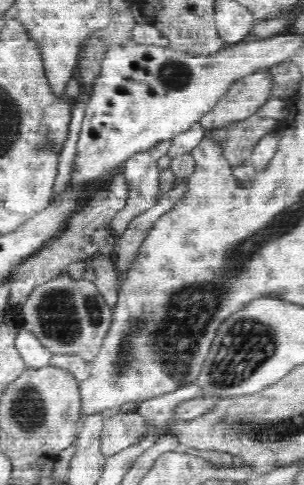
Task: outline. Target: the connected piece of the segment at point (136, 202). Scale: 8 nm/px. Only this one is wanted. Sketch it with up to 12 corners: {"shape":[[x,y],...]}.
{"shape":[[170,141],[131,156],[121,169],[125,204],[110,224],[119,238],[157,204],[158,160]]}

